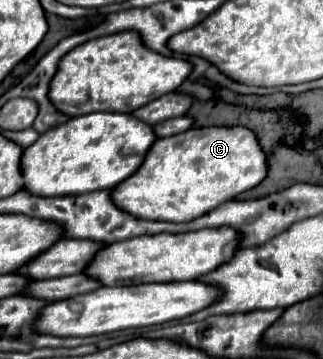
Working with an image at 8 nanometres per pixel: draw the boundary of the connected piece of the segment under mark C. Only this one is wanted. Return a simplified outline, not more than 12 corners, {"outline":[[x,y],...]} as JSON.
{"outline":[[246,127],[156,139],[114,187],[148,221],[192,221],[256,187]]}

